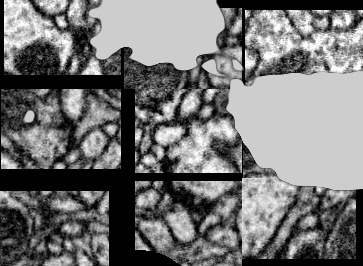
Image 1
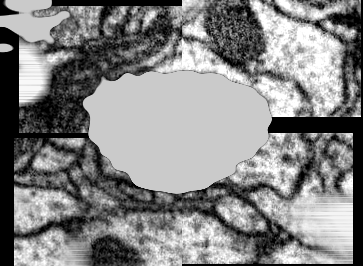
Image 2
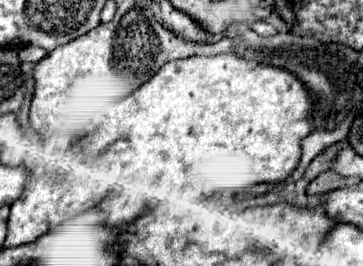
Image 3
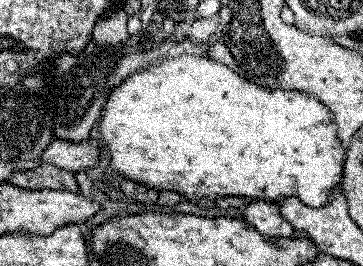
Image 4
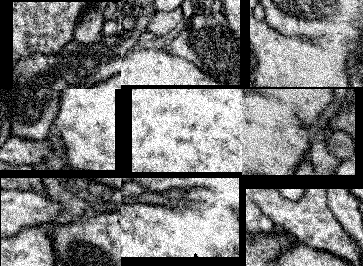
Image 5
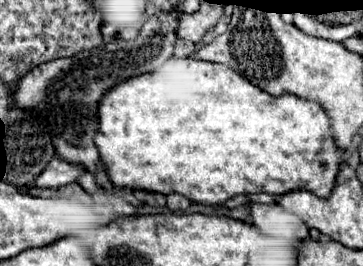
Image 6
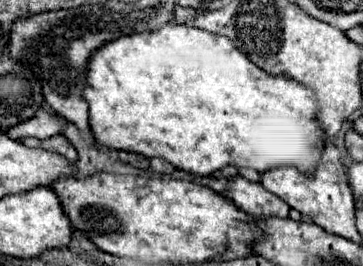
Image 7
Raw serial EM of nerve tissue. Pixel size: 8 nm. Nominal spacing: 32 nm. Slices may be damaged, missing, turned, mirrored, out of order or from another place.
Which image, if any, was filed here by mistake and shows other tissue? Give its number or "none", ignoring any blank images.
1

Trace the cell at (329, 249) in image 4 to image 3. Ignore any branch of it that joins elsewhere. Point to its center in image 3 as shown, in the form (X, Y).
(49, 200)

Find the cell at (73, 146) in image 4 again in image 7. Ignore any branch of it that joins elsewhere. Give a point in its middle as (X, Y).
(45, 124)

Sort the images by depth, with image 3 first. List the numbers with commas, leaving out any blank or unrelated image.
3, 7, 6, 2, 5, 4

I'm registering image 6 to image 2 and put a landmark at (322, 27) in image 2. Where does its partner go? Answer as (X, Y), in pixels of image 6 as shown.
(345, 44)

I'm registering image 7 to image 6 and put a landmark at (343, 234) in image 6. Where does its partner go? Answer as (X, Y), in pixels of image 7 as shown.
(322, 219)

